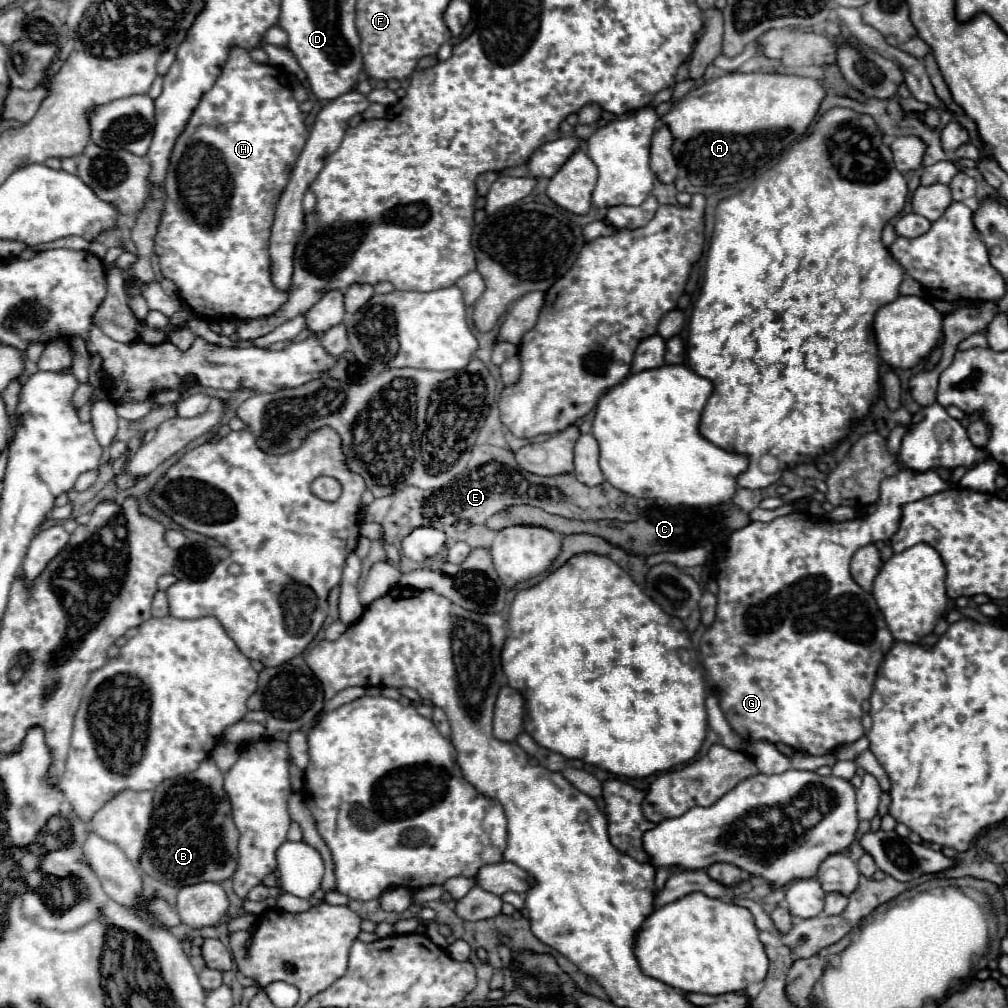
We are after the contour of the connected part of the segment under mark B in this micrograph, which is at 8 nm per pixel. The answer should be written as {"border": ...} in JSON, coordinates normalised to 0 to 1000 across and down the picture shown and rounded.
{"border":[[[207,752],[207,754],[201,754],[193,766],[172,774],[164,774],[154,782],[150,821],[146,825],[138,861],[146,869],[174,881],[197,877],[203,873],[221,875],[231,871],[235,863],[235,835],[237,835],[237,825],[229,812],[229,798],[221,786],[221,766]]]}

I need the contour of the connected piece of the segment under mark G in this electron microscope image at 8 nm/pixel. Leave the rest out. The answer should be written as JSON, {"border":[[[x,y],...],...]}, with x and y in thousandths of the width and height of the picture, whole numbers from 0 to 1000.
{"border":[[[896,464],[890,470],[886,470],[886,472],[882,472],[880,476],[874,478],[872,502],[862,512],[848,514],[848,516],[842,516],[842,518],[828,518],[828,516],[822,516],[822,514],[803,512],[801,508],[785,508],[785,510],[773,512],[765,518],[743,518],[741,522],[733,524],[731,528],[725,528],[719,544],[709,544],[709,546],[703,548],[701,560],[707,560],[707,563],[709,563],[709,575],[711,575],[711,581],[713,581],[713,589],[711,589],[713,597],[711,597],[709,617],[695,633],[695,653],[697,653],[701,679],[703,679],[703,683],[711,685],[713,700],[715,700],[721,716],[725,718],[725,722],[733,730],[737,730],[743,736],[749,736],[749,734],[777,736],[777,738],[781,738],[781,740],[785,740],[793,746],[799,746],[799,748],[805,748],[805,750],[818,750],[818,748],[828,746],[834,740],[842,740],[842,738],[850,736],[858,728],[856,720],[854,720],[854,708],[856,708],[854,696],[864,688],[870,661],[874,659],[882,641],[886,641],[886,631],[884,631],[878,615],[872,615],[872,603],[868,599],[868,593],[846,577],[846,573],[842,569],[842,558],[852,544],[866,540],[866,538],[872,538],[872,536],[882,536],[890,528],[892,514],[894,514],[894,500],[914,496],[918,492],[930,490],[930,488],[939,486],[939,484],[941,484],[941,478],[934,476],[928,466],[906,468],[906,466]]]}

